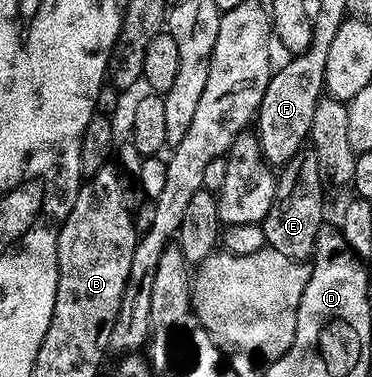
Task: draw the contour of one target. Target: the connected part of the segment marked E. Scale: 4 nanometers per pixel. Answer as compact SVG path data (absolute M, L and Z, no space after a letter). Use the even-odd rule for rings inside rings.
M300 151L281 166L274 186L274 198L268 215L260 222L266 244L292 260L303 261L313 258L314 244L323 228L322 185L324 174L318 167L318 154L313 151Z

